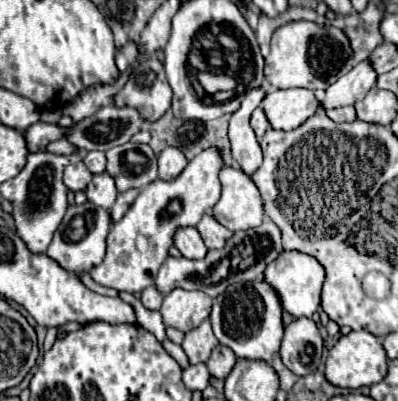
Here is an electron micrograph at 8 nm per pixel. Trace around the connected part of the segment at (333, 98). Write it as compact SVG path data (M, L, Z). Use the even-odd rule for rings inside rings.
M370 59L360 61L350 73L340 77L334 85L326 89L326 97L322 101L324 107L334 109L342 105L354 105L376 85L376 77L378 73L374 71L372 61Z

